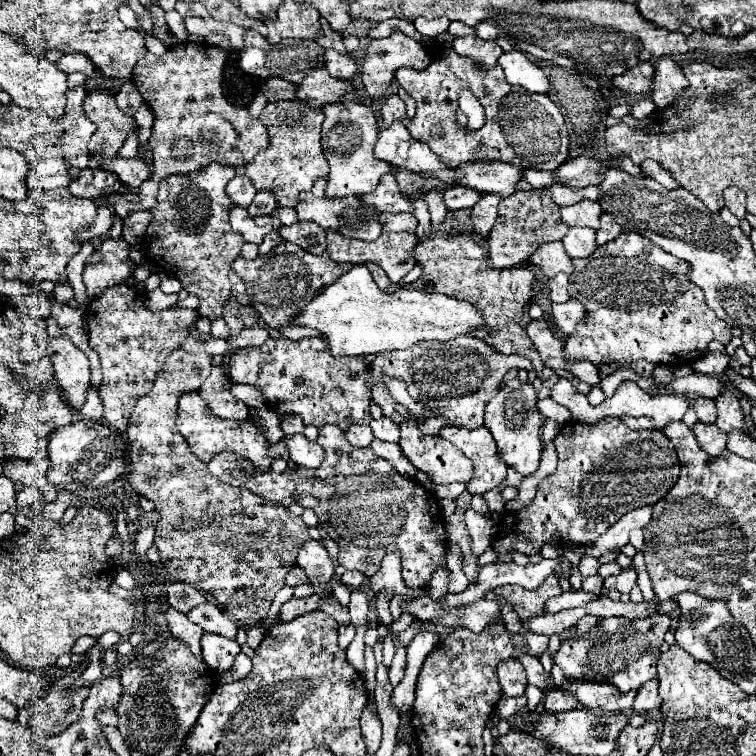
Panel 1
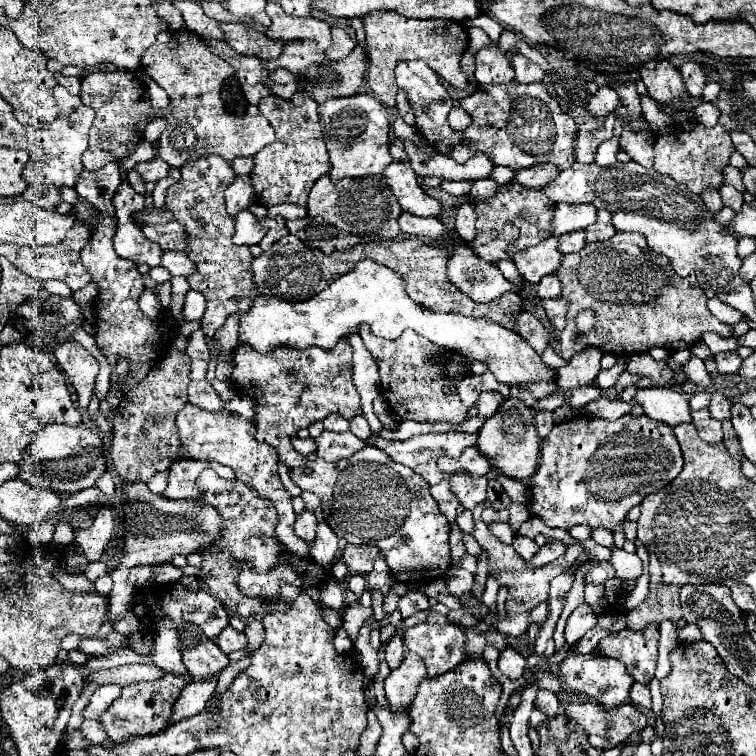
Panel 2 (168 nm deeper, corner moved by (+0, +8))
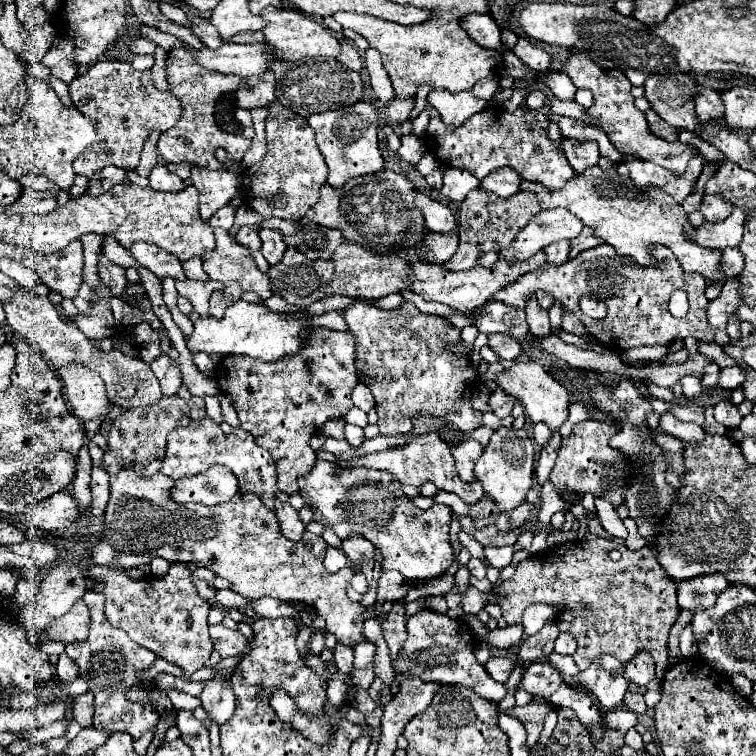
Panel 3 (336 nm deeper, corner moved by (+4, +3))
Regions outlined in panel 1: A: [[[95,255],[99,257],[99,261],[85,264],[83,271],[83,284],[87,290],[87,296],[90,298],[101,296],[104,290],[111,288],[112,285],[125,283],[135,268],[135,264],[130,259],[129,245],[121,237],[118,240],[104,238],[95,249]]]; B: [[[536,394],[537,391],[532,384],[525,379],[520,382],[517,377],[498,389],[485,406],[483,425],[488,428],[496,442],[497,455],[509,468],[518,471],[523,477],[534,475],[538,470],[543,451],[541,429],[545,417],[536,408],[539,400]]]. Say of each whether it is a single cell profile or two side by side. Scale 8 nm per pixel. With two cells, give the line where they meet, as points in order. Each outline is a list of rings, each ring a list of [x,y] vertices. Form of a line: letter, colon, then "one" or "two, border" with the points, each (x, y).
A: one
B: one

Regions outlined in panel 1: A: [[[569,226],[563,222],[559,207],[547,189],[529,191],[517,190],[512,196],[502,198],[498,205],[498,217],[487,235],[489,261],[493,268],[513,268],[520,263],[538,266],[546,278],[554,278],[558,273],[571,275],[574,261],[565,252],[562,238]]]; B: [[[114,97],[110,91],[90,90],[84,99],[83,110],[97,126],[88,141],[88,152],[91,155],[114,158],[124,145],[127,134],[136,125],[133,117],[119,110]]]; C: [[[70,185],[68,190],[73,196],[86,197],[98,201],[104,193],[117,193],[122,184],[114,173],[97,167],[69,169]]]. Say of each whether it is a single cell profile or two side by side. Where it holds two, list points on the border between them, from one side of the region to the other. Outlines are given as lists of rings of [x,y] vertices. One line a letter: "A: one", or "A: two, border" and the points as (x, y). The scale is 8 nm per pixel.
A: two, border (560, 241), (544, 243), (526, 262)
B: one
C: one

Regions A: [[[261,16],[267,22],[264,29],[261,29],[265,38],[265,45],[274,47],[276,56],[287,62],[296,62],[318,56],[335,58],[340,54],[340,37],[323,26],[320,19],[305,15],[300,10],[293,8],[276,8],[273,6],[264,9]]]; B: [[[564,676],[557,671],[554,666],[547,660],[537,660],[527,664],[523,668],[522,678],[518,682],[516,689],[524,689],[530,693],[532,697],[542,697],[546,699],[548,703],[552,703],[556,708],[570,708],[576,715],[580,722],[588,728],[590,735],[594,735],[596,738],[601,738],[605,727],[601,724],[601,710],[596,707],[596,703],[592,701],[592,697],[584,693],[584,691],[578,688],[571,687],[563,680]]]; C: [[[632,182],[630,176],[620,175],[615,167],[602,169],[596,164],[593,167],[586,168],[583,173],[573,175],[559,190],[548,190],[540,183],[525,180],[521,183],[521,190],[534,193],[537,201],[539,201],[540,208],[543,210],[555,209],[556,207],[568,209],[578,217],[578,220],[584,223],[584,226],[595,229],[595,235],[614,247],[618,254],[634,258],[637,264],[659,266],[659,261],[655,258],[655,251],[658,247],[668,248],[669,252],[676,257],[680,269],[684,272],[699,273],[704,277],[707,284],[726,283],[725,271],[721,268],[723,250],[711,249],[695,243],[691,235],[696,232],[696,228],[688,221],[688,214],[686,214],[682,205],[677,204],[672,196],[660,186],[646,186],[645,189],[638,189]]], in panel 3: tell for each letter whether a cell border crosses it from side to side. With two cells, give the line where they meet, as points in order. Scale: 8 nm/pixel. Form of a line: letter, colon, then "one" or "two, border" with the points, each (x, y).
A: one
B: one
C: one

